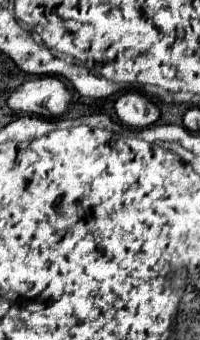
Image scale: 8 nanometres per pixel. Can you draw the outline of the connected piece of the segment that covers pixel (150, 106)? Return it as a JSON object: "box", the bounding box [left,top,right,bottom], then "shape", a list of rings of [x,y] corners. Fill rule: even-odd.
{"box":[114,93,160,129],"shape":[[[126,93],[126,95],[122,95],[114,103],[114,109],[116,109],[118,119],[124,125],[138,127],[138,129],[154,125],[158,121],[158,117],[160,117],[158,107],[146,95],[140,95],[140,93]]]}

